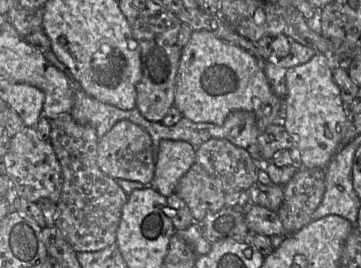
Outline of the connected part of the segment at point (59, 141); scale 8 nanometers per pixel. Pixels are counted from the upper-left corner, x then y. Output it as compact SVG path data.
M70 112L50 120L49 142L62 169L62 190L54 226L75 252L99 251L116 242L122 207L128 195L97 164L98 136L90 125L78 123Z

